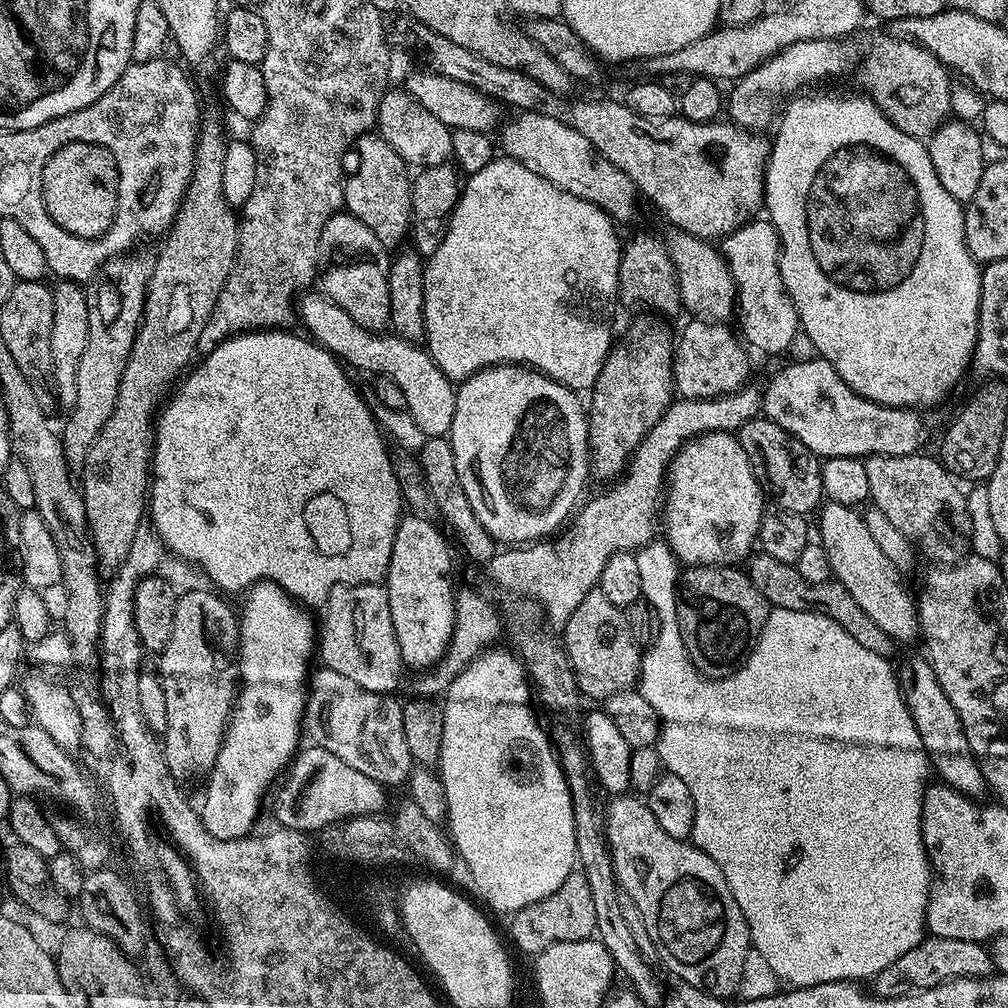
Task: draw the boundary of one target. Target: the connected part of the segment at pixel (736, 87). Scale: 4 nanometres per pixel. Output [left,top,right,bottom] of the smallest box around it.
[726,40,854,130]

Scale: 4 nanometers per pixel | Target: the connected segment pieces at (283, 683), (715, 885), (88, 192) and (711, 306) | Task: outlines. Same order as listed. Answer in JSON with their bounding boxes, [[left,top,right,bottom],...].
[[198,580,318,840],[602,794,750,998],[42,140,114,226],[667,231,737,322]]

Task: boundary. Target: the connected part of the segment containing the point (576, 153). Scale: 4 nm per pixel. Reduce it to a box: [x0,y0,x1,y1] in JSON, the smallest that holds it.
[498,112,638,221]

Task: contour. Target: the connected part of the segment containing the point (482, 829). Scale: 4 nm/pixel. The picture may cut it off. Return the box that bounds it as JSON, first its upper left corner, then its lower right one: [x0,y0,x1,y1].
[438,648,578,914]

